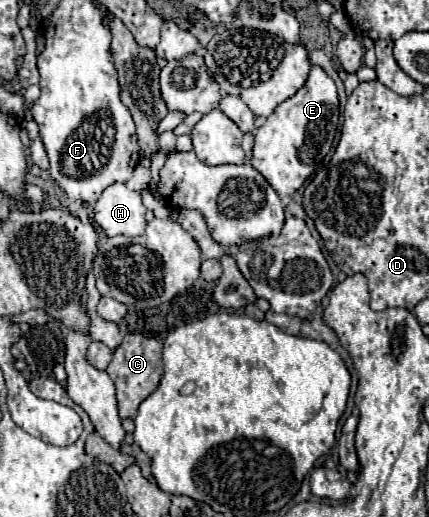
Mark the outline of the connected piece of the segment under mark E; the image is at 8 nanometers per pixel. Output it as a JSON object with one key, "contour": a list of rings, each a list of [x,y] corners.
{"contour":[[[312,65],[308,79],[298,93],[278,105],[266,123],[256,129],[252,167],[264,175],[280,197],[292,195],[304,185],[304,181],[316,171],[320,161],[332,149],[338,119],[340,109],[336,85],[322,67]]]}

